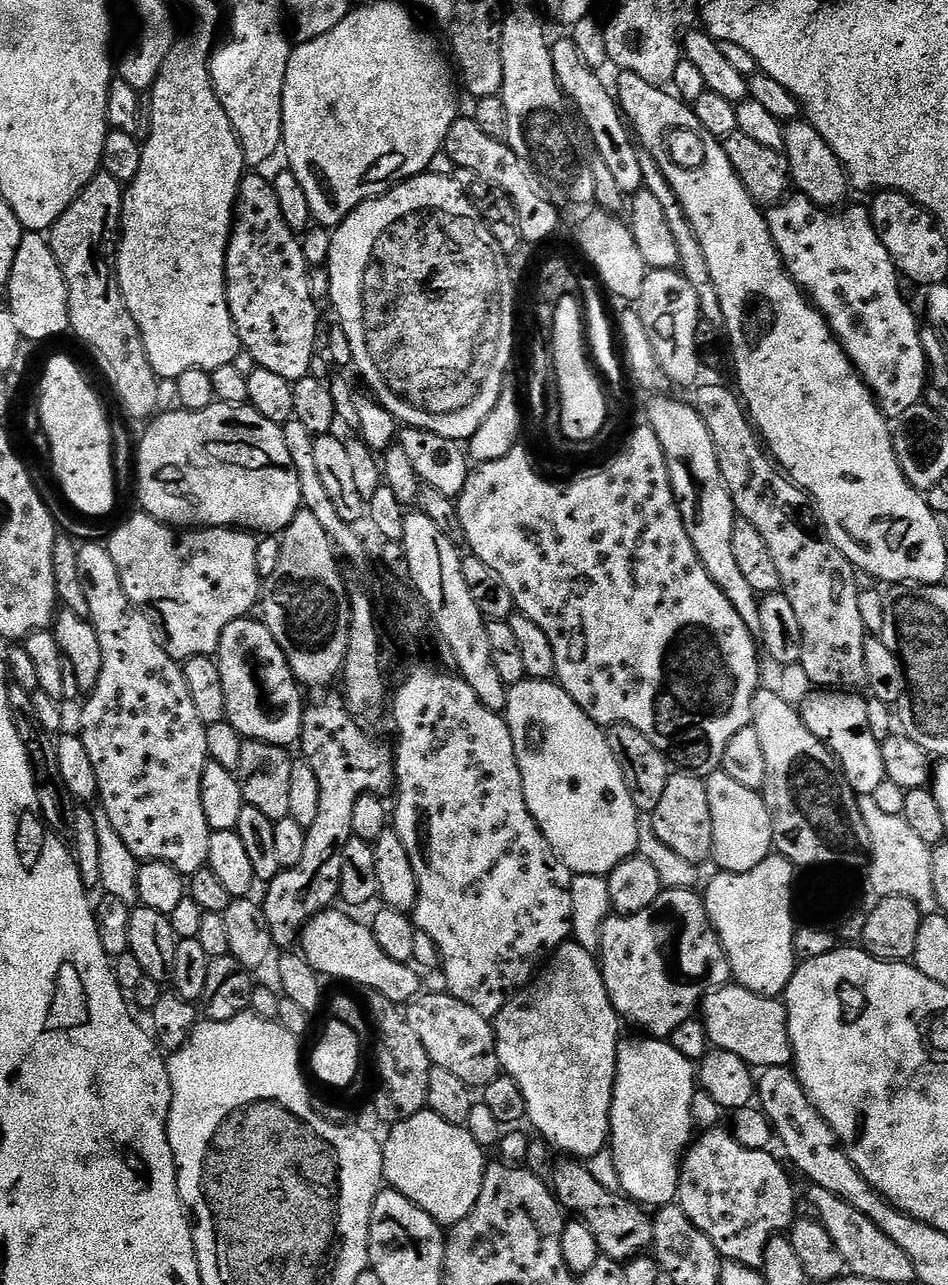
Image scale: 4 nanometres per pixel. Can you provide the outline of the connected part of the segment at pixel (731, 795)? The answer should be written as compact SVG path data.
M722 770L707 773L706 794L710 798L710 822L714 822L714 846L711 859L722 872L742 874L754 870L767 856L773 855L770 810L763 795L750 786L742 786Z

